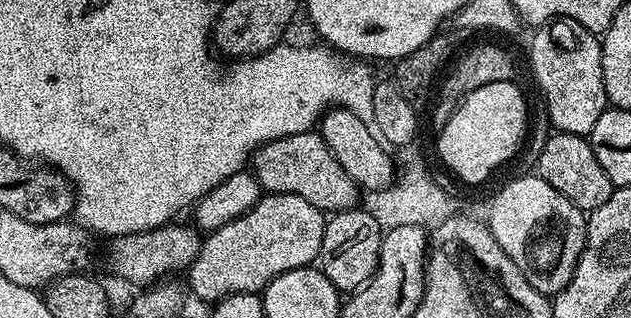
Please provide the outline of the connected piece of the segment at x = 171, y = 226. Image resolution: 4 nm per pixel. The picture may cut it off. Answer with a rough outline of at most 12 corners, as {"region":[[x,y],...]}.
{"region":[[201,230],[129,233],[112,249],[120,277],[148,287],[187,270]]}

